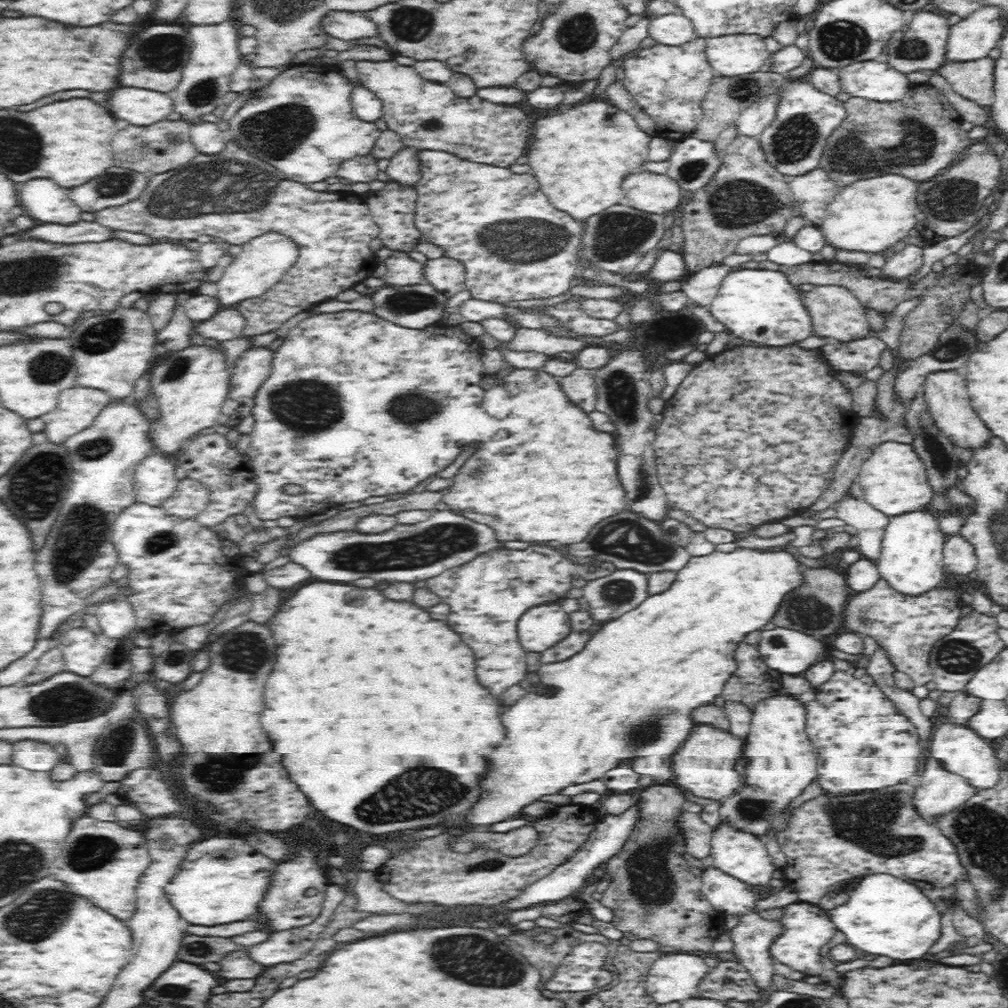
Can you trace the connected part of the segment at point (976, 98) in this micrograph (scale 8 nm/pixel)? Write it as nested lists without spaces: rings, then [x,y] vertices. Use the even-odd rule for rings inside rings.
[[[990,57],[972,62],[952,62],[934,73],[944,77],[954,92],[976,104],[989,108],[995,101],[995,64]]]

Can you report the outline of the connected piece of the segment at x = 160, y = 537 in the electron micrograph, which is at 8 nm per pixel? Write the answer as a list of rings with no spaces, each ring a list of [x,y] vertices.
[[[135,502],[114,519],[111,533],[111,543],[116,549],[119,562],[128,566],[128,574],[122,582],[128,590],[126,601],[132,605],[132,612],[136,615],[137,631],[160,634],[208,624],[222,604],[234,600],[230,594],[232,580],[242,580],[242,576],[234,574],[234,570],[238,570],[240,566],[232,566],[232,557],[224,555],[216,531],[204,526],[195,518],[181,519],[169,515],[161,506]]]

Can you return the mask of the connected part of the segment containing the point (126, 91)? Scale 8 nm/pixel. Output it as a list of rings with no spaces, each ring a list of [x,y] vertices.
[[[118,86],[110,98],[102,98],[102,100],[108,100],[108,112],[112,116],[123,120],[128,125],[134,126],[154,126],[154,124],[160,124],[167,120],[168,114],[172,114],[172,99],[167,93],[160,93],[153,90],[146,90],[134,87],[122,87]]]

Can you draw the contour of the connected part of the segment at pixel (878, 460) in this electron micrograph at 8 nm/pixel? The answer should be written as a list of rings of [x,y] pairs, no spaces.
[[[886,441],[875,445],[869,458],[861,464],[856,481],[860,484],[866,503],[878,511],[882,510],[889,519],[900,518],[900,515],[912,514],[928,506],[931,490],[927,473],[911,444]]]

